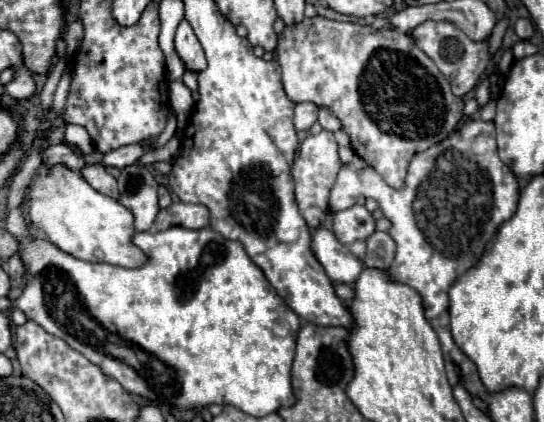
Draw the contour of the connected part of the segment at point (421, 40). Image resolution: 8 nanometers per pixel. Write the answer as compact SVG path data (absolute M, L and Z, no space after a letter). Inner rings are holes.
M422 22L416 26L416 44L434 60L434 64L440 68L440 72L448 78L452 92L456 96L464 96L470 92L480 74L486 70L488 64L488 48L486 42L472 42L462 30L458 30L452 22Z

